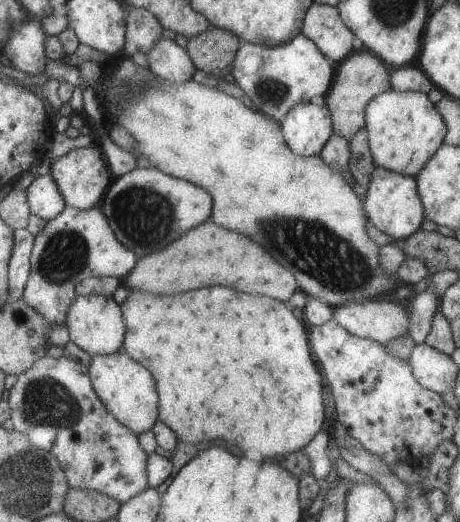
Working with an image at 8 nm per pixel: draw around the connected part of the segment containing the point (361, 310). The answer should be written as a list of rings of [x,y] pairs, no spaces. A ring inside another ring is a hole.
[[[351,301],[333,309],[335,321],[356,337],[385,344],[409,335],[409,315],[401,302]]]

